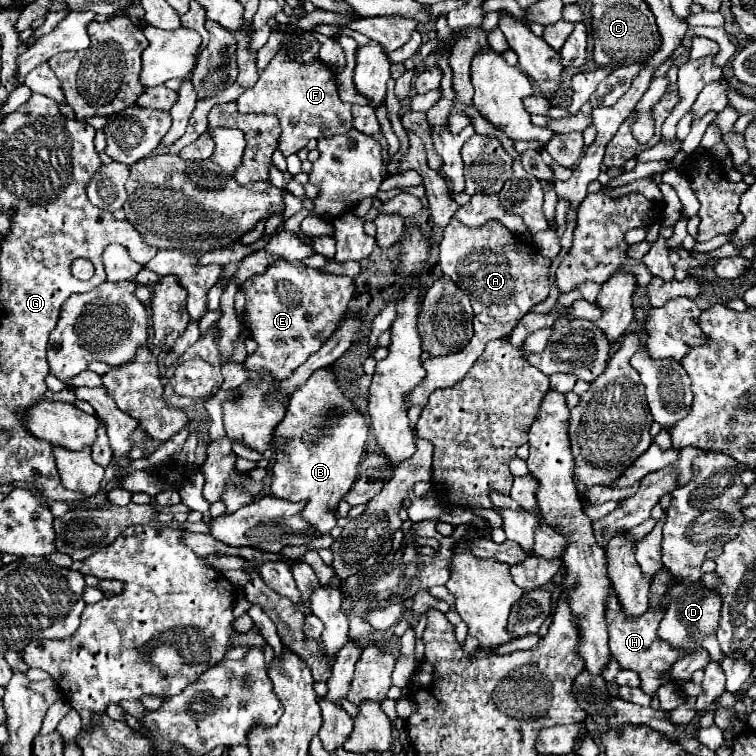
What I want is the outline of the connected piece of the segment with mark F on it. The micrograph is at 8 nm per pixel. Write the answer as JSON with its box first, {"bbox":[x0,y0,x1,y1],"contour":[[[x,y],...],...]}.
{"bbox":[237,51,353,157],"contour":[[[279,51],[271,59],[259,75],[259,81],[237,99],[237,107],[241,113],[267,113],[279,117],[283,129],[279,137],[279,151],[285,157],[299,153],[309,139],[347,133],[353,127],[351,105],[339,99],[333,71],[321,61],[299,63],[285,51]]]}

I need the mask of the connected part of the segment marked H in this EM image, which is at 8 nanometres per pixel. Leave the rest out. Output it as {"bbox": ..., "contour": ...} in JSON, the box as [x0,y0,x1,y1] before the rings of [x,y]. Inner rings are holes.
{"bbox":[605,589,683,697],"contour":[[[609,589],[609,595],[607,595],[605,603],[607,603],[605,621],[607,621],[607,629],[609,629],[609,649],[611,649],[611,653],[617,657],[621,669],[631,669],[631,671],[635,671],[639,675],[639,679],[641,679],[639,689],[643,693],[647,693],[649,697],[655,697],[657,689],[661,685],[671,683],[669,671],[675,665],[675,661],[679,661],[683,657],[683,651],[679,647],[673,647],[671,643],[657,637],[659,621],[663,619],[671,599],[667,595],[663,595],[661,601],[657,603],[657,607],[655,609],[649,607],[649,611],[645,611],[641,617],[629,617],[623,611],[623,607],[621,607],[621,603],[619,603],[613,589]]]}

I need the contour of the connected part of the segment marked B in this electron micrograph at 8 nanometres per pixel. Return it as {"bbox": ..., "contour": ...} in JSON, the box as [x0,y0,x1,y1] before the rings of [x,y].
{"bbox":[271,367,369,535],"contour":[[[323,367],[303,383],[303,387],[297,387],[289,395],[289,405],[287,405],[287,415],[285,419],[275,427],[273,435],[273,449],[277,453],[277,459],[273,463],[273,483],[271,483],[271,495],[273,497],[283,497],[291,501],[303,501],[309,499],[309,503],[303,509],[303,517],[317,527],[323,535],[329,533],[337,525],[335,509],[339,501],[347,495],[351,485],[357,479],[357,469],[359,461],[363,455],[363,447],[367,443],[369,435],[369,421],[355,411],[353,403],[345,397],[341,387],[337,385],[337,377],[333,367]]]}

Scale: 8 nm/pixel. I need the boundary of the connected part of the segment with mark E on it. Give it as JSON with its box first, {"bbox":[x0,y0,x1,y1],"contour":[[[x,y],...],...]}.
{"bbox":[243,261,357,381],"contour":[[[277,261],[265,275],[251,277],[243,289],[247,295],[247,317],[243,323],[259,345],[243,365],[253,371],[269,371],[277,381],[287,379],[295,367],[319,351],[337,329],[347,303],[357,293],[351,277],[307,269],[299,261]]]}

